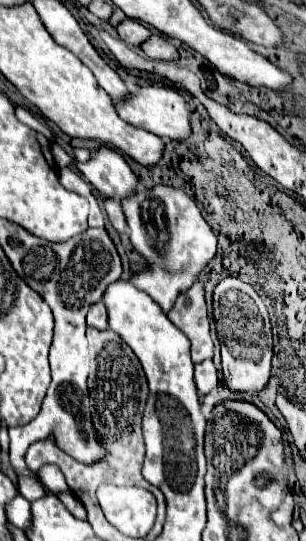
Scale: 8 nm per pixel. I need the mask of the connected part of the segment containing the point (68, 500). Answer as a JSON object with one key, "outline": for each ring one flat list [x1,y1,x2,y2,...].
{"outline":[[58,492,58,498,62,500,62,504,64,504,64,506,66,506,66,508,76,516,76,518,86,520,86,510,82,510,78,498,74,498,70,492]]}

